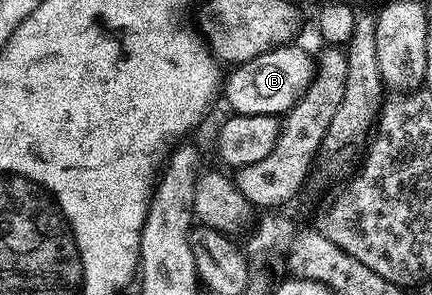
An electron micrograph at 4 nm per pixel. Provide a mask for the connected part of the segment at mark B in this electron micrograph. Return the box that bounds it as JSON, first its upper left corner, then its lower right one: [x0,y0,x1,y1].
[222,43,317,115]

